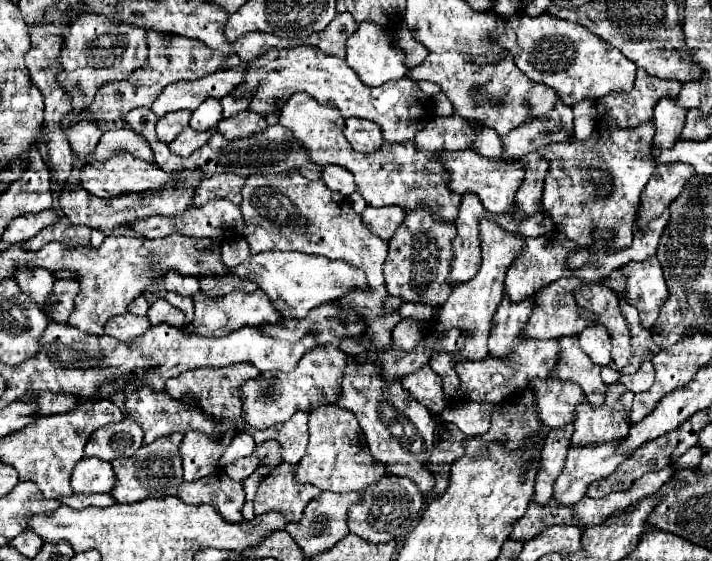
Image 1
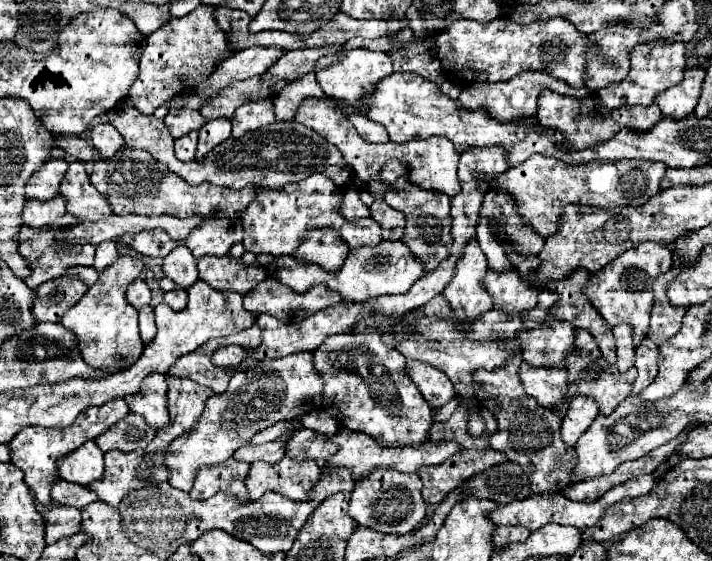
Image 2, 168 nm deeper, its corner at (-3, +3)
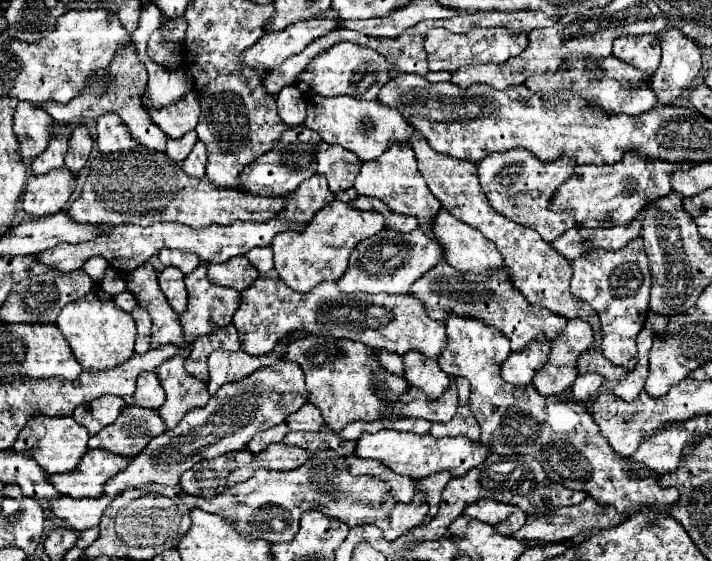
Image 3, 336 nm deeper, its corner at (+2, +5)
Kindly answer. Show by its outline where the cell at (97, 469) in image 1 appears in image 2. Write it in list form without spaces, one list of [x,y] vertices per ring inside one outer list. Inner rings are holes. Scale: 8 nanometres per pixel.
[[[88,440],[88,444],[82,444],[76,448],[76,452],[70,452],[60,460],[60,478],[74,482],[74,484],[90,484],[98,480],[104,472],[104,452],[96,446],[94,440]]]

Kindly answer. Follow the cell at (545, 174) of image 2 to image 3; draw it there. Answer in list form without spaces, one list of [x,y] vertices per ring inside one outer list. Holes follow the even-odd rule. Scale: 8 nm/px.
[[[625,154],[619,162],[607,166],[579,166],[579,174],[571,174],[567,182],[563,182],[549,202],[549,210],[565,212],[569,210],[575,216],[575,222],[585,228],[597,226],[617,226],[631,222],[643,206],[649,202],[663,198],[671,192],[669,176],[677,170],[687,170],[693,164],[683,162],[683,166],[663,160],[639,158],[639,154]]]

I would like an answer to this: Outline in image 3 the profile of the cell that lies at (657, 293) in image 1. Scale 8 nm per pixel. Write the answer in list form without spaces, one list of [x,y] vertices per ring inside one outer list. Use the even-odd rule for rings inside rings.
[[[643,238],[631,240],[623,250],[591,250],[583,258],[571,262],[573,278],[571,292],[575,298],[587,302],[601,320],[603,326],[603,356],[617,366],[633,370],[637,348],[635,338],[643,328],[645,314],[649,310],[651,270],[643,248]]]

